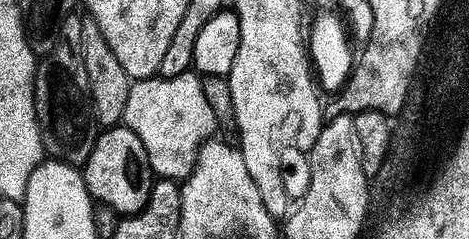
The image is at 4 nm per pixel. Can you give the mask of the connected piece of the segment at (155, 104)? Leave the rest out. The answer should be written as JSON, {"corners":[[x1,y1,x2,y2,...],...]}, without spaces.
{"corners":[[195,72,183,73,181,77,166,79,159,75,151,81,137,81,130,91,130,103,126,103,126,115,123,124,138,139,142,139,142,147,146,147,146,164,157,178,165,181,183,183,188,180,200,158,200,148,217,136,218,126,214,119,214,111,210,111,210,102,206,99,204,82]]}

